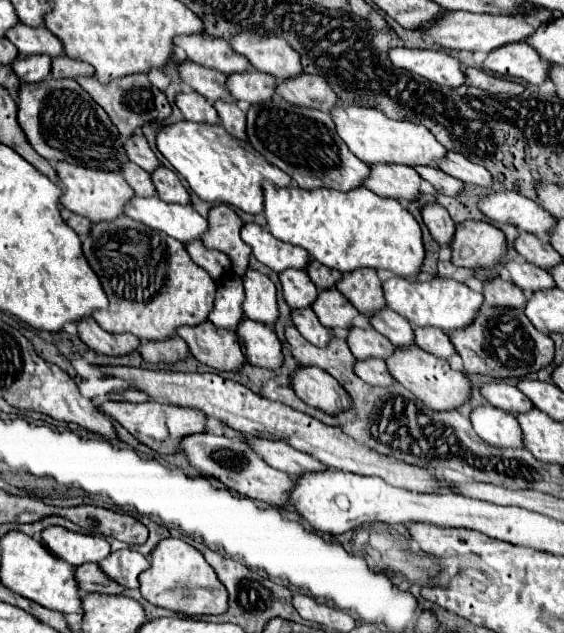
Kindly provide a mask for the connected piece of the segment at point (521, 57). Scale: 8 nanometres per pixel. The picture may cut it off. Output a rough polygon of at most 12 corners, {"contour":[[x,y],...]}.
{"contour":[[526,43],[488,53],[484,69],[528,83],[548,79],[548,65]]}

